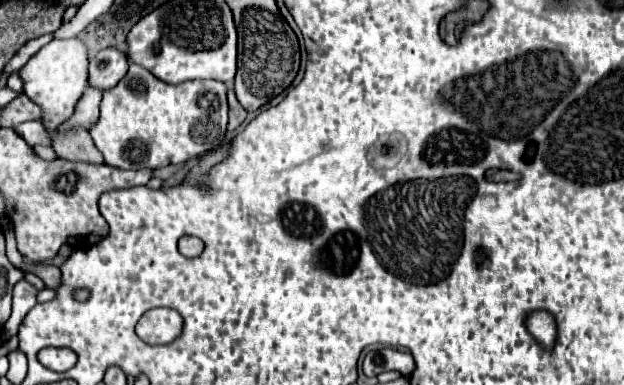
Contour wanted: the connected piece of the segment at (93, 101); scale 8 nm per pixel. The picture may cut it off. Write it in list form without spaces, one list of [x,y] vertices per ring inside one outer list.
[[[92,87],[86,89],[86,93],[82,95],[82,99],[76,105],[76,113],[60,129],[70,129],[74,125],[82,125],[84,129],[90,129],[90,125],[96,123],[96,119],[98,119],[100,101],[102,101],[100,89],[92,89]]]

